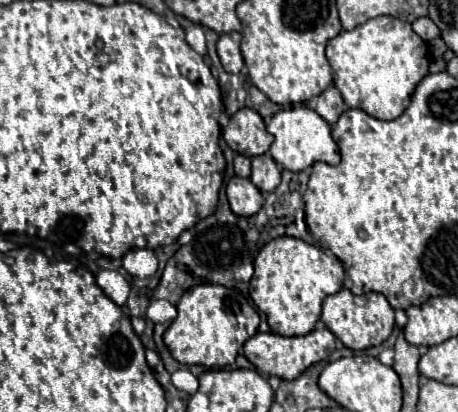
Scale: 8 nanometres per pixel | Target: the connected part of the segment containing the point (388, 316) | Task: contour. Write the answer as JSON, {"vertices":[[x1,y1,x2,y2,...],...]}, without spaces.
{"vertices":[[341,289,339,293,325,297,321,321,333,331,335,337,343,341,345,347,353,351,363,351,367,347,381,345,391,335,393,325,395,325,395,311,381,293,367,293,367,295,357,297,349,289]]}

